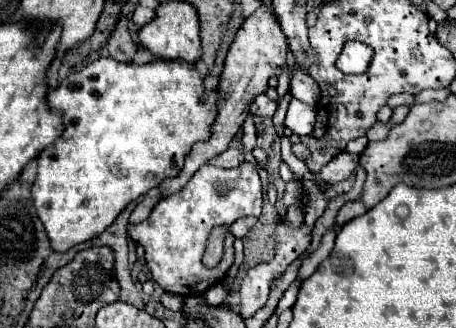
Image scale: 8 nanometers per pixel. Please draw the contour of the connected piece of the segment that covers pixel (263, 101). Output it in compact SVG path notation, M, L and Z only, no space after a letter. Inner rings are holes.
M265 93L257 95L257 97L255 97L255 101L251 103L251 113L259 115L259 117L273 117L275 109L277 109L277 103L275 103L275 101L271 101Z

